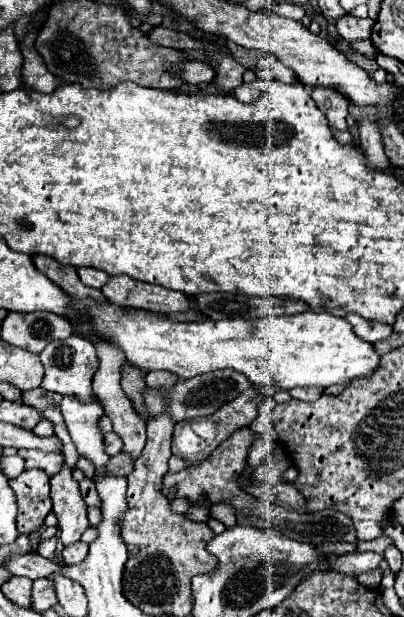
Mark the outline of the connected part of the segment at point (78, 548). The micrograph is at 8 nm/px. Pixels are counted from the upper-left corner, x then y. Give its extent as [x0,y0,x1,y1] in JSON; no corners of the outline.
[62,542,88,564]

